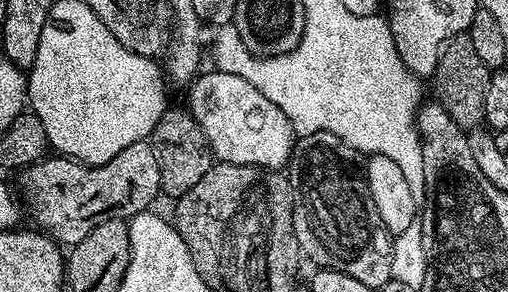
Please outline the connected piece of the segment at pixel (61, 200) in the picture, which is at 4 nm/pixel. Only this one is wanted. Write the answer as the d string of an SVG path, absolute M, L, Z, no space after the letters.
M147 141L121 149L113 161L100 167L88 167L70 157L44 157L30 167L22 168L20 175L23 175L19 183L23 186L26 210L60 245L80 243L97 229L97 225L101 225L101 221L130 220L131 216L148 210L151 202L161 195L157 157Z

